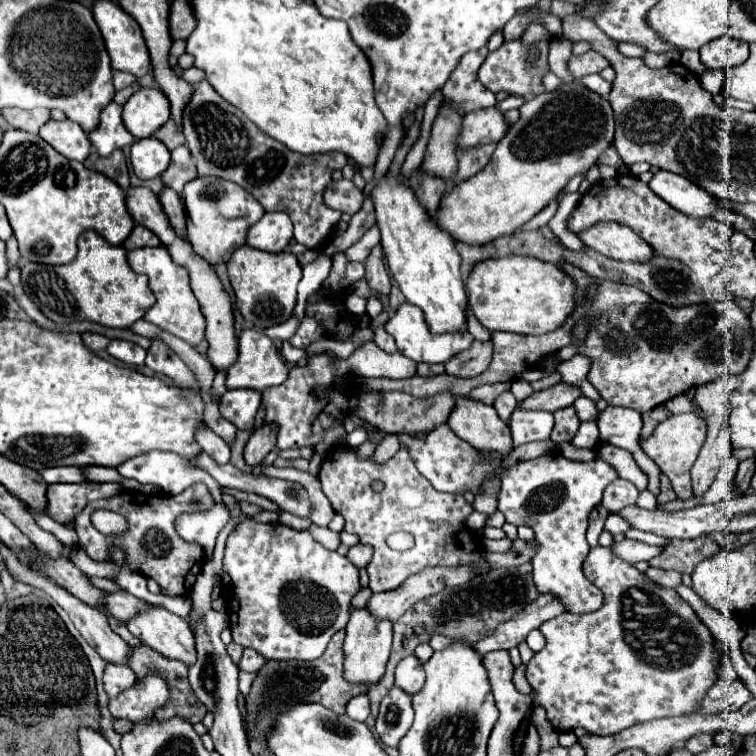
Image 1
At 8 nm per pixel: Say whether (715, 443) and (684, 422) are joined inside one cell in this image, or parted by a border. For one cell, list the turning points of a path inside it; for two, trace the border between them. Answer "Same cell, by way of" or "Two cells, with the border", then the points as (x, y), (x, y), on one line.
Two cells, with the border (692, 497), (690, 472), (701, 452), (707, 434), (705, 418), (699, 412)

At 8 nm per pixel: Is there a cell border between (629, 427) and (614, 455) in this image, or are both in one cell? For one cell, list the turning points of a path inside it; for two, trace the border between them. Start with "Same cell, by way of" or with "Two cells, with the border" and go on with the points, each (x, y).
Two cells, with the border (601, 443), (616, 445), (630, 451), (641, 471), (647, 474), (648, 490)

